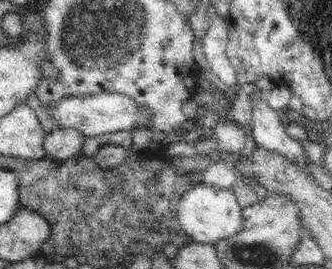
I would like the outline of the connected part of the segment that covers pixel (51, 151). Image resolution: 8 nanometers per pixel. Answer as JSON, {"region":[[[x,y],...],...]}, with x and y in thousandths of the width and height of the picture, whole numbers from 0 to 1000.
{"region":[[[160,476],[136,506],[130,546],[136,587],[163,584],[166,595],[193,595],[241,572],[247,535],[262,513],[220,476]]]}

